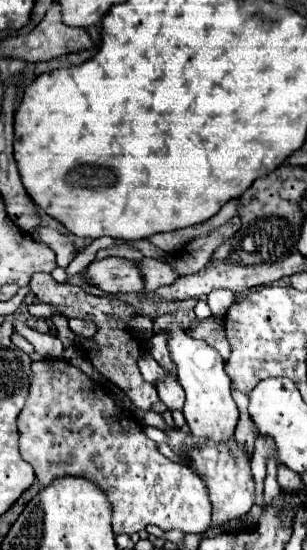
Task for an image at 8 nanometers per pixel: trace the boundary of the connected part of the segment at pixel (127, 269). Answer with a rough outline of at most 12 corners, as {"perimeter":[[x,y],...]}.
{"perimeter":[[96,259],[84,279],[110,295],[144,289],[136,263]]}

